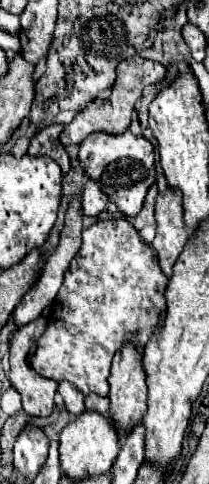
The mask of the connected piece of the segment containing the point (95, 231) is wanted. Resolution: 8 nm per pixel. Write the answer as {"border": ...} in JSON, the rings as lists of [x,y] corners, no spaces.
{"border":[[[104,219],[92,223],[82,231],[82,247],[78,255],[70,261],[70,269],[64,275],[64,283],[56,295],[54,309],[48,317],[48,327],[44,335],[38,339],[38,349],[32,355],[30,363],[36,373],[74,383],[84,395],[96,393],[100,397],[108,395],[108,377],[114,355],[126,345],[136,345],[136,351],[144,351],[146,343],[152,335],[162,327],[164,319],[164,291],[168,285],[168,277],[162,273],[160,263],[154,255],[154,249],[140,239],[138,229],[120,219]]]}

